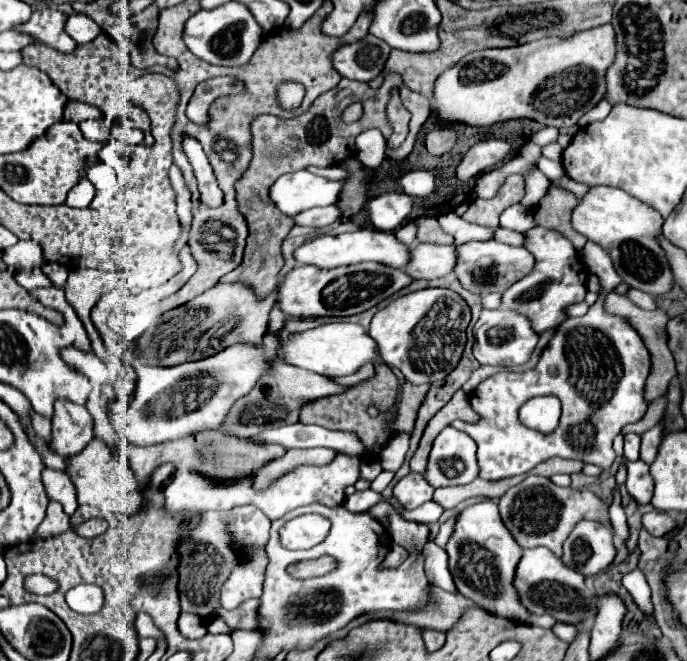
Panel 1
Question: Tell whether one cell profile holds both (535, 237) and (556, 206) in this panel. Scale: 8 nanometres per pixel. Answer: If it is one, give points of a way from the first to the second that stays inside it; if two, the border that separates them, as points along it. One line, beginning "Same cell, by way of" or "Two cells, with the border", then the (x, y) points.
Two cells, with the border (535, 225), (556, 230), (556, 232), (570, 240), (574, 248), (580, 252)

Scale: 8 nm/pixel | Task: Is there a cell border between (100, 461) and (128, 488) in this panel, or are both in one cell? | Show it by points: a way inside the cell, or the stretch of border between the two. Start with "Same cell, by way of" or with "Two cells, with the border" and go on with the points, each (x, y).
Same cell, by way of (117, 486)

